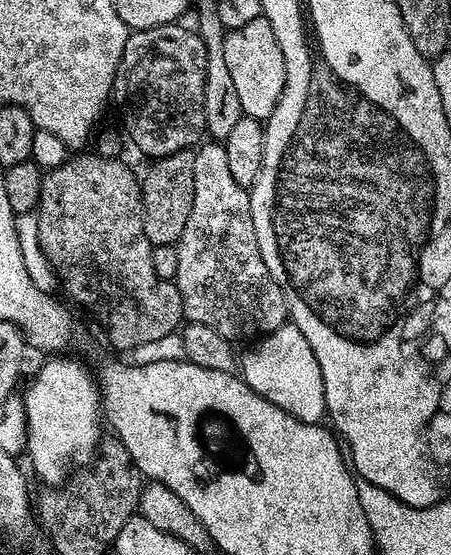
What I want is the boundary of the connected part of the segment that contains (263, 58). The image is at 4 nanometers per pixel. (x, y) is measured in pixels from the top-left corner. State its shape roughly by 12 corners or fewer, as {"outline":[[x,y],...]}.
{"outline":[[265,16],[229,29],[224,62],[242,114],[263,122],[286,81]]}

